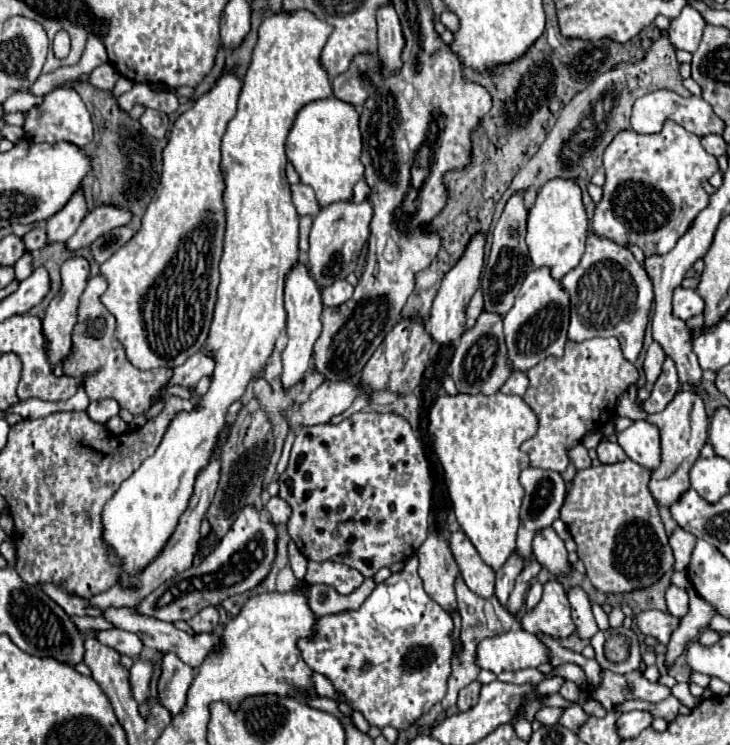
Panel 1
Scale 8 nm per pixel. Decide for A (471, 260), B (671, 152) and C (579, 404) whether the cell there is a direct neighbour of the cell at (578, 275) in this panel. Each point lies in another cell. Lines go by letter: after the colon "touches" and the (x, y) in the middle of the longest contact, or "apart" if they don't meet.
A: apart
B: touches (607, 238)
C: touches (605, 337)

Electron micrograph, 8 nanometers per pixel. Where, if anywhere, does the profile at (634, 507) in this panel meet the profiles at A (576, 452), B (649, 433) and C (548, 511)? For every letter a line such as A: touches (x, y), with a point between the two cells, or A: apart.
A: touches (586, 468)
B: touches (639, 463)
C: touches (561, 503)

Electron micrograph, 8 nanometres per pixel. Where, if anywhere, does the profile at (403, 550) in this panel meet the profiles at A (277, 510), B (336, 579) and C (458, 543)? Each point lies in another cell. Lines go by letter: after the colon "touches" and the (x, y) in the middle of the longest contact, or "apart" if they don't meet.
A: touches (288, 505)
B: touches (338, 562)
C: apart

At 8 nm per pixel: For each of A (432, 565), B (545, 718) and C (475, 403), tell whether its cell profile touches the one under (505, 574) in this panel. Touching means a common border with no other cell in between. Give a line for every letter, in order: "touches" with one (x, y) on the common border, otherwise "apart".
A: apart
B: apart
C: touches (505, 561)

